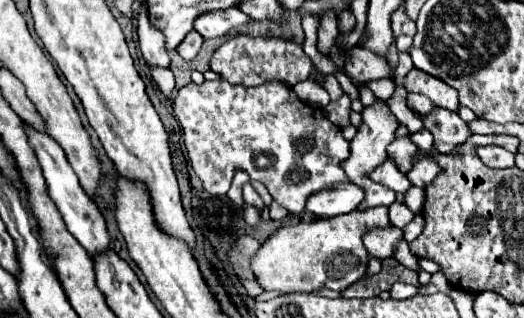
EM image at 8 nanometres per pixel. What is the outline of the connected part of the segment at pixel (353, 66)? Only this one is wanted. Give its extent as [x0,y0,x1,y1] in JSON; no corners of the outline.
[344,50,392,80]

